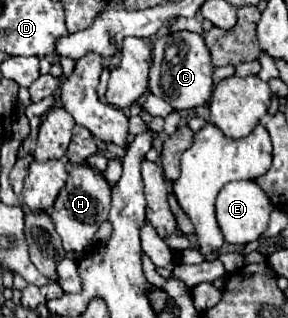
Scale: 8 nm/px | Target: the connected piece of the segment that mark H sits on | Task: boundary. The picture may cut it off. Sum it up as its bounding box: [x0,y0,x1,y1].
[47,167,111,253]

